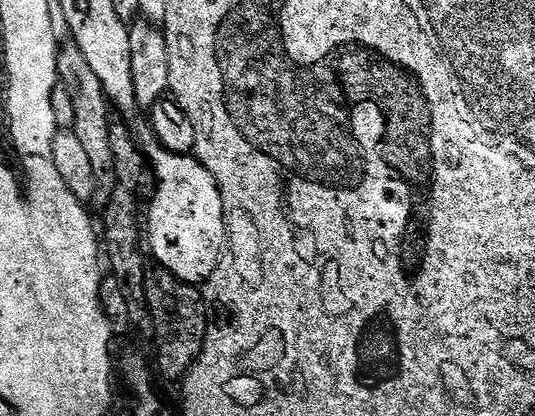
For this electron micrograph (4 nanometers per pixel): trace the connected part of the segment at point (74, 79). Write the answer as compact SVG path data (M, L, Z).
M69 41L57 52L57 78L60 90L69 94L69 107L73 110L71 130L79 137L83 150L91 161L91 173L95 173L95 193L92 202L98 205L108 203L115 189L115 157L111 157L111 139L109 125L111 122L111 104L103 93L103 85L99 85L99 77L95 77L91 65L87 65L87 57L83 57L77 44Z

